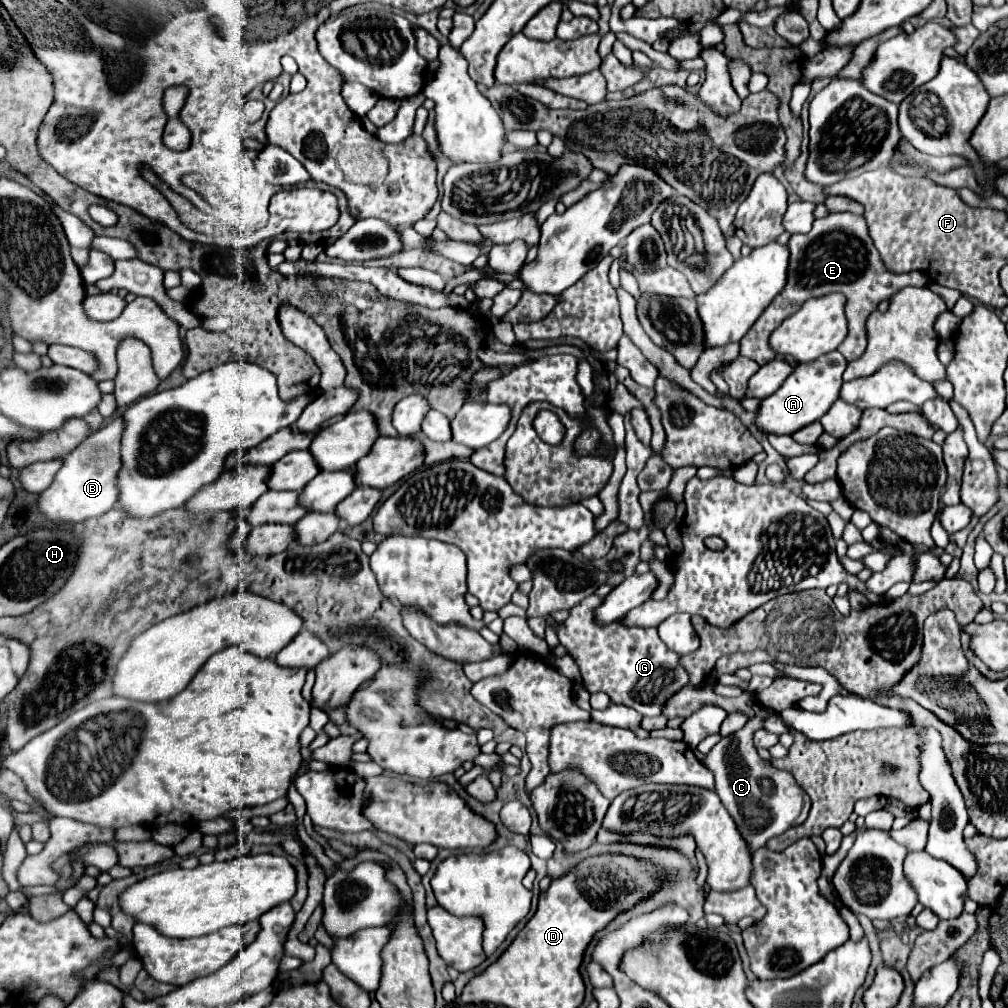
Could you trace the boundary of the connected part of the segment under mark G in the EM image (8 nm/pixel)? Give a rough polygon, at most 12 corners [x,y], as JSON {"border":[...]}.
{"border":[[602,596],[556,630],[588,692],[642,716],[690,684],[656,628],[598,624]]}

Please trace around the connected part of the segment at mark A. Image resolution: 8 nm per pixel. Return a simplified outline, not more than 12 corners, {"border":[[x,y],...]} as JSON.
{"border":[[828,352],[762,400],[756,424],[794,434],[840,398],[846,358]]}

